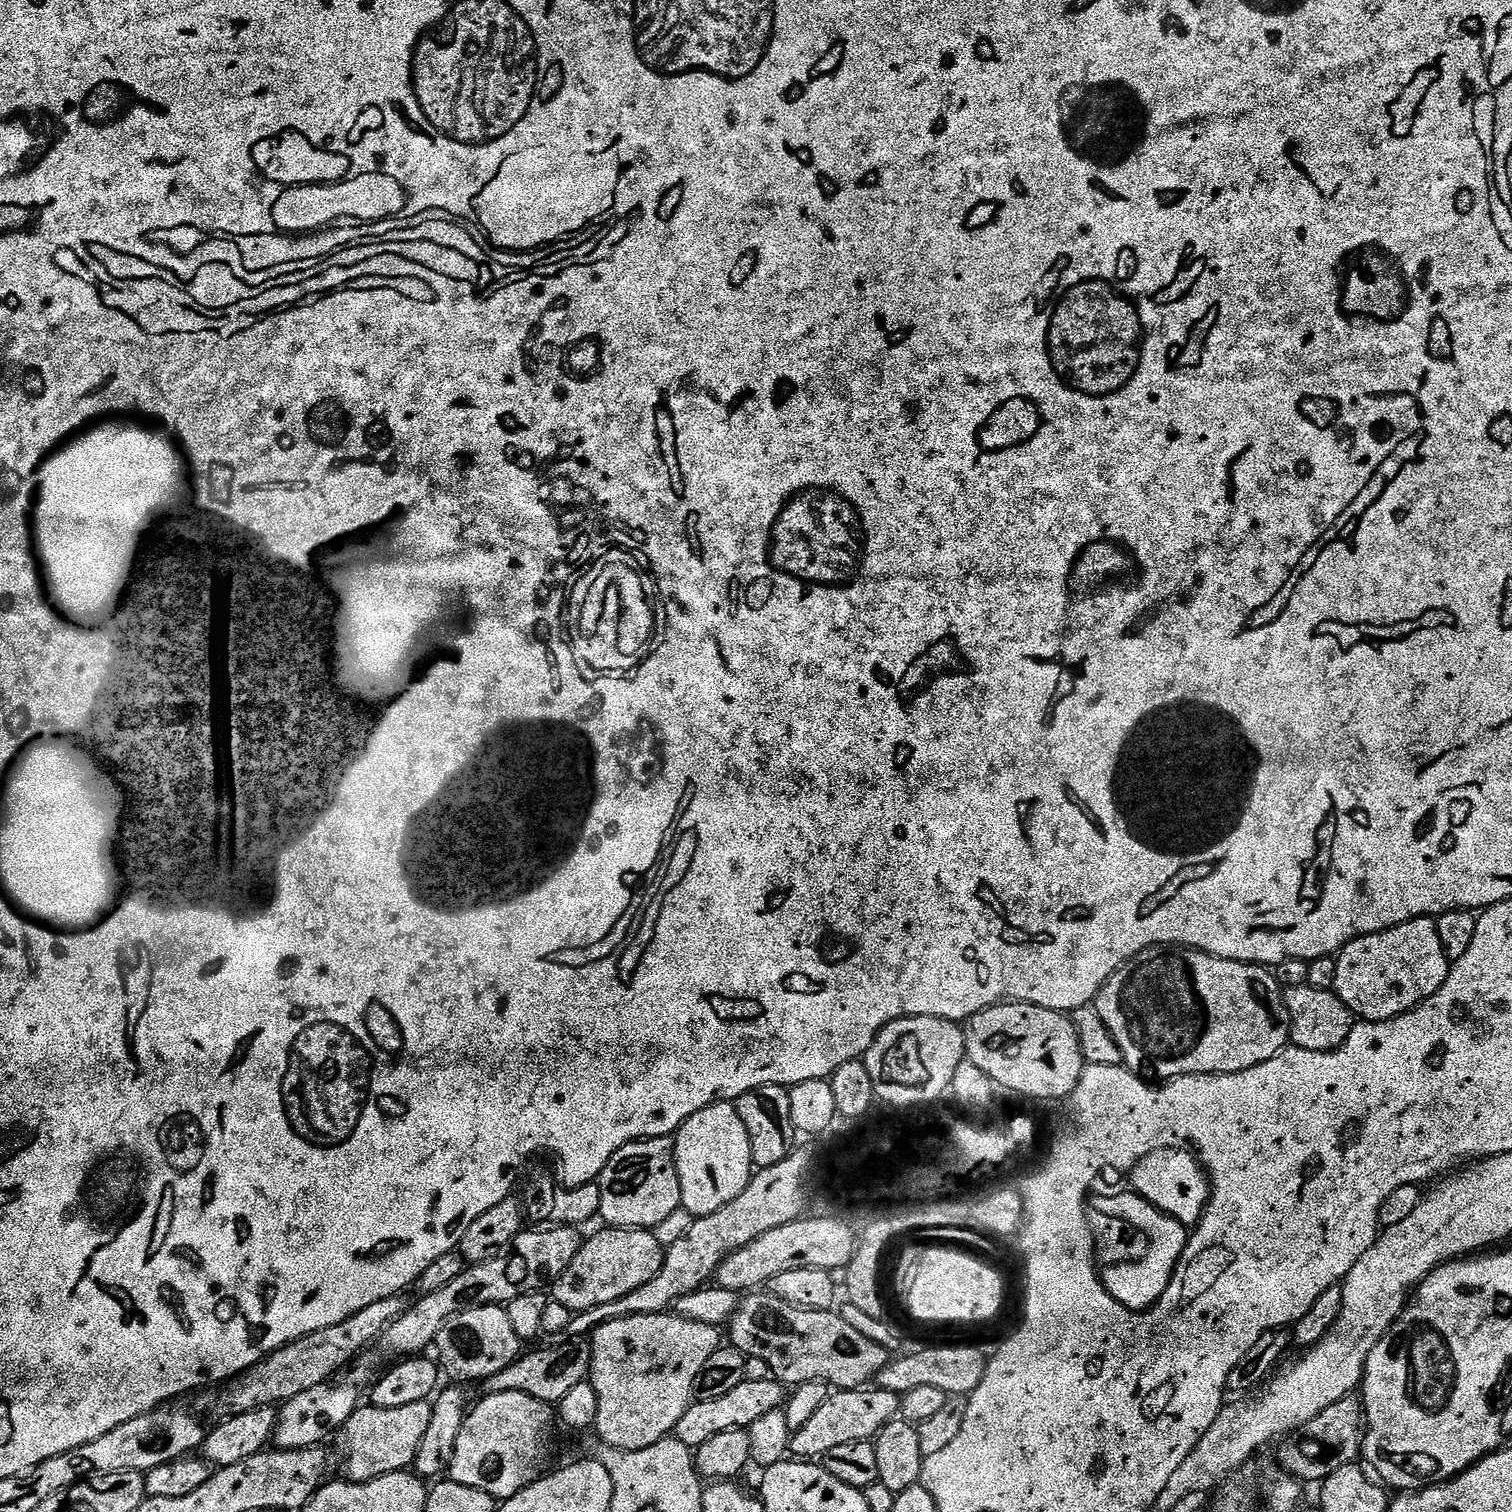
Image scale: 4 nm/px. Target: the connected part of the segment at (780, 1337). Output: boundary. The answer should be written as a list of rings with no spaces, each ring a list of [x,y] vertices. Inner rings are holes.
[[[760,1294],[745,1295],[737,1303],[726,1331],[732,1339],[729,1340],[731,1347],[746,1358],[762,1358],[781,1384],[819,1384],[832,1390],[863,1388],[871,1385],[880,1371],[888,1367],[889,1349],[866,1338],[866,1334],[858,1334],[839,1311],[796,1308],[771,1294],[756,1295]]]

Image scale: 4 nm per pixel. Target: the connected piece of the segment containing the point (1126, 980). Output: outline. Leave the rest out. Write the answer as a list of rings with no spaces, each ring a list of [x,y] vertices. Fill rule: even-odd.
[[[1157,946],[1139,952],[1102,986],[1102,990],[1096,995],[1094,1007],[1096,1013],[1102,1018],[1102,1022],[1106,1022],[1106,1030],[1110,1030],[1114,1042],[1118,1042],[1118,1050],[1122,1050],[1124,1055],[1124,1064],[1137,1074],[1148,1074],[1151,1068],[1160,1075],[1160,1078],[1219,1076],[1225,1072],[1250,1072],[1254,1066],[1274,1058],[1290,1044],[1288,1007],[1284,1005],[1284,992],[1275,975],[1263,964],[1243,964],[1237,960],[1212,956],[1208,952],[1197,952],[1194,948]]]

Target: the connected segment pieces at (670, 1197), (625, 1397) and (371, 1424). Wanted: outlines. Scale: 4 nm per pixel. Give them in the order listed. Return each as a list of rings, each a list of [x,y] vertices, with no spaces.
[[[669,1137],[635,1140],[619,1148],[606,1162],[598,1177],[599,1219],[614,1228],[655,1229],[666,1214],[674,1214],[680,1203],[680,1179],[676,1173],[674,1144]]]
[[[667,1311],[627,1316],[598,1326],[590,1336],[590,1380],[596,1386],[598,1398],[594,1432],[604,1439],[603,1443],[629,1452],[652,1446],[669,1435],[675,1429],[678,1418],[682,1418],[682,1414],[694,1403],[696,1379],[702,1366],[706,1366],[710,1354],[722,1346],[722,1336],[720,1340],[718,1332],[717,1325],[694,1322]]]
[[[428,1400],[410,1402],[410,1406],[398,1406],[394,1410],[357,1407],[356,1413],[340,1428],[334,1437],[336,1452],[344,1463],[344,1472],[353,1484],[365,1484],[391,1472],[411,1469],[416,1462],[418,1446],[430,1426],[432,1405]]]

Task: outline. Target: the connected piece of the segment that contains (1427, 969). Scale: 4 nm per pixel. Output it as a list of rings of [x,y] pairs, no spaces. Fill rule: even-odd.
[[[1431,916],[1414,918],[1390,930],[1360,936],[1336,956],[1334,991],[1361,1021],[1392,1020],[1429,1000],[1446,982],[1450,962],[1438,942],[1436,921]]]

